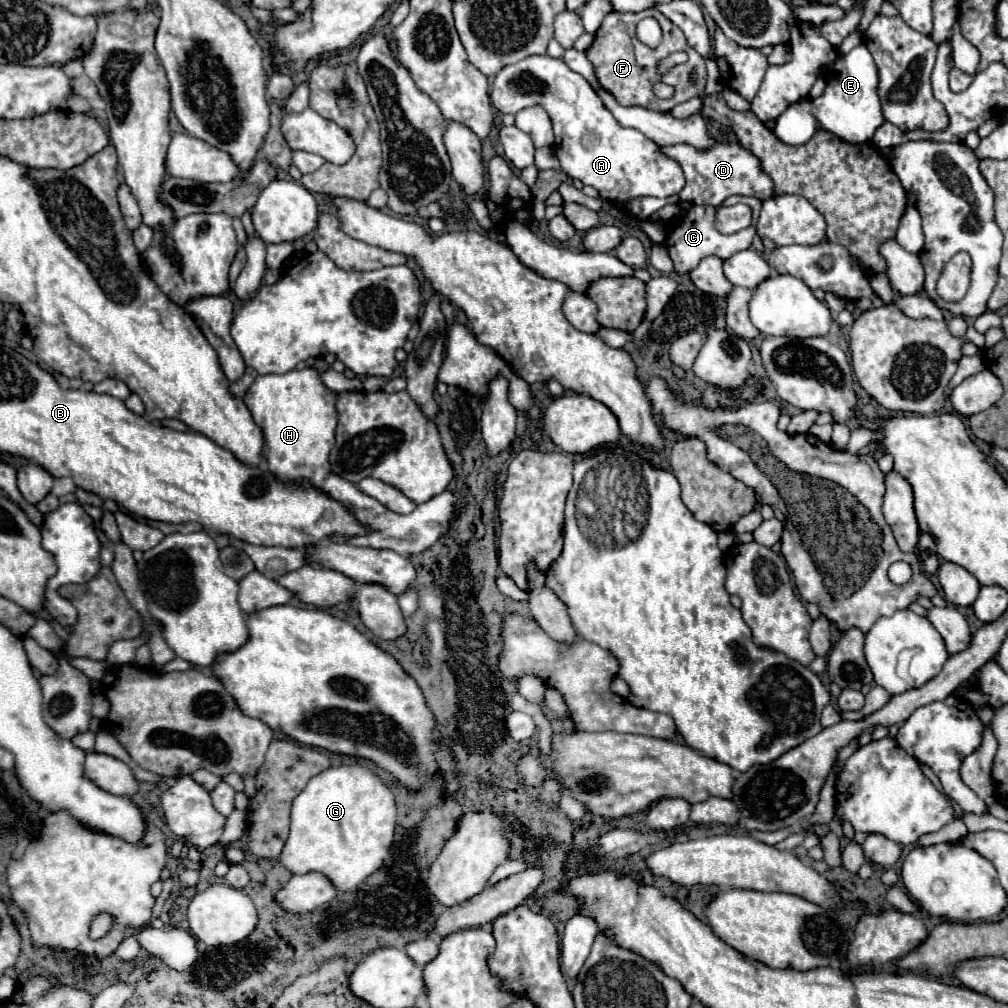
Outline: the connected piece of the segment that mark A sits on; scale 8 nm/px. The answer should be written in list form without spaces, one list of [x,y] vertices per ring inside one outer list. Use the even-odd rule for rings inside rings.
[[[527,56],[517,64],[505,66],[493,80],[491,104],[503,114],[517,114],[523,108],[541,104],[551,116],[555,144],[565,154],[557,154],[563,172],[583,184],[593,186],[607,202],[627,202],[637,196],[673,196],[685,186],[681,166],[659,154],[653,140],[635,128],[623,128],[603,106],[589,82],[573,72],[563,60],[551,56]]]

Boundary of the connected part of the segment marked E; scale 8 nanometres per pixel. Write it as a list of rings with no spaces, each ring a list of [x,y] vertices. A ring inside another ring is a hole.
[[[865,44],[855,46],[849,54],[839,56],[829,72],[827,72],[827,86],[819,98],[805,100],[791,104],[779,118],[773,128],[777,138],[785,144],[805,144],[809,142],[815,132],[827,130],[839,136],[845,142],[861,144],[869,142],[875,130],[885,122],[881,114],[881,104],[877,96],[877,68]]]

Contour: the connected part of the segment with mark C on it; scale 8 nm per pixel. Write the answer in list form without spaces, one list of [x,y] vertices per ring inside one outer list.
[[[731,196],[723,202],[723,206],[733,206],[733,204],[747,204],[753,210],[753,220],[751,226],[735,232],[735,234],[721,234],[717,232],[713,220],[715,220],[715,208],[713,206],[697,206],[693,204],[681,218],[677,224],[673,224],[667,232],[667,238],[663,242],[663,246],[669,252],[669,258],[675,264],[675,272],[677,274],[689,274],[695,266],[699,266],[699,258],[707,258],[707,256],[719,256],[723,260],[731,258],[731,254],[737,254],[739,250],[747,250],[751,246],[751,238],[755,236],[755,226],[757,226],[757,218],[759,218],[759,210],[761,210],[761,200],[759,198],[749,198],[749,196]]]

